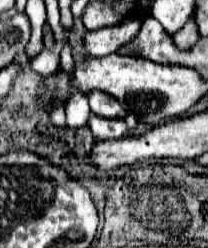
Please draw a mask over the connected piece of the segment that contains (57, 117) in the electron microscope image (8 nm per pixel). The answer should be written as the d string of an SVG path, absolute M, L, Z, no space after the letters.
M55 103L50 111L51 122L56 127L64 127L66 122L65 109L61 103Z

